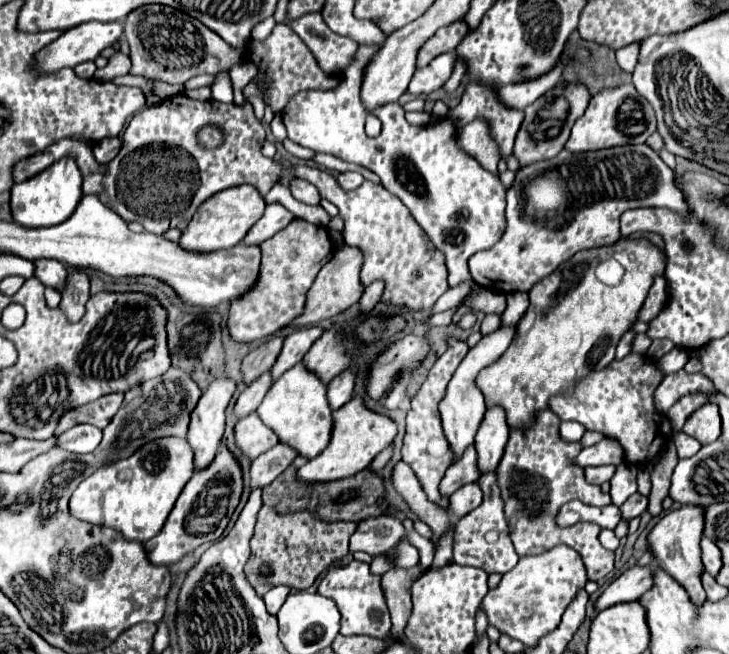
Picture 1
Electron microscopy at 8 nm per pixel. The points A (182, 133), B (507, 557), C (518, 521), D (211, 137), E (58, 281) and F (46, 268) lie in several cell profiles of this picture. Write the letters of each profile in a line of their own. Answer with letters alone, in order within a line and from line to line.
A
B
C
D
E F

